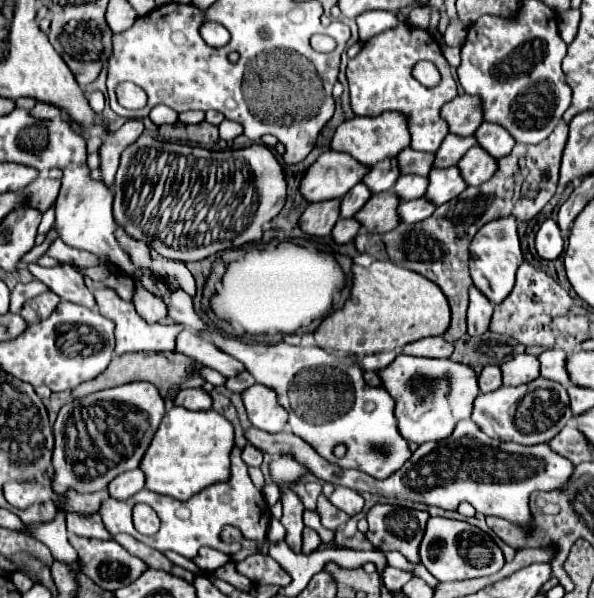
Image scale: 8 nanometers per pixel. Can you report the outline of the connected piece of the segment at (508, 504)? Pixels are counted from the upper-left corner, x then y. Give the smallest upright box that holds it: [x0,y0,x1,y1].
[244,420,574,530]

